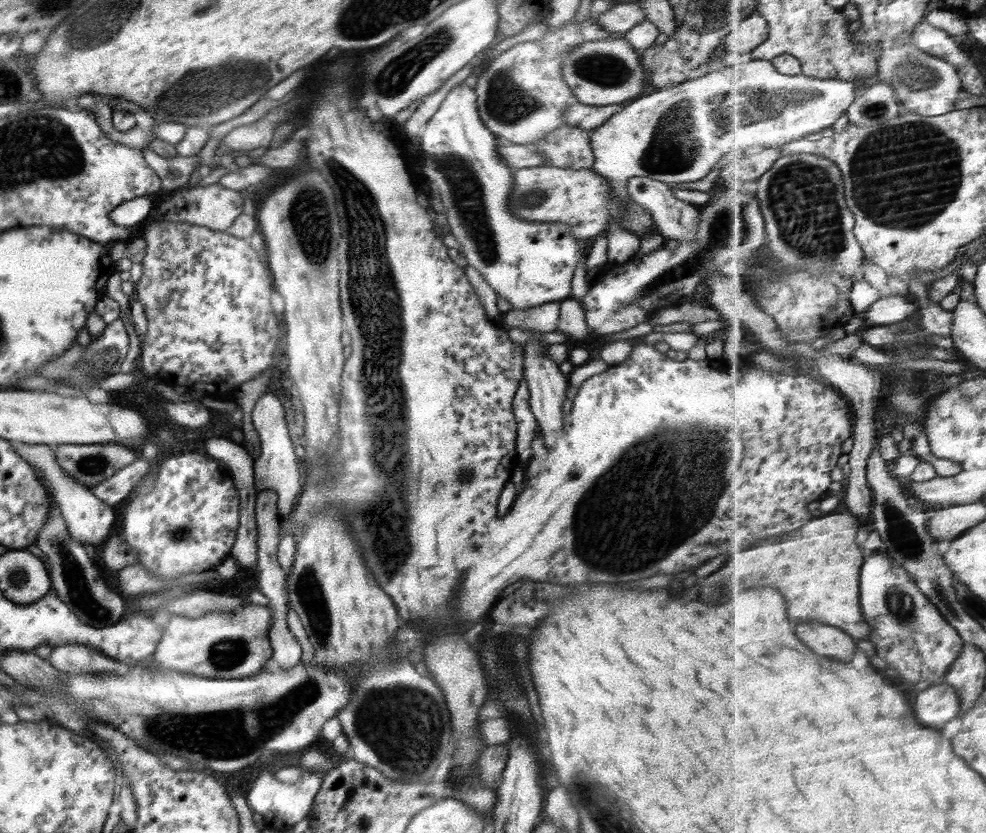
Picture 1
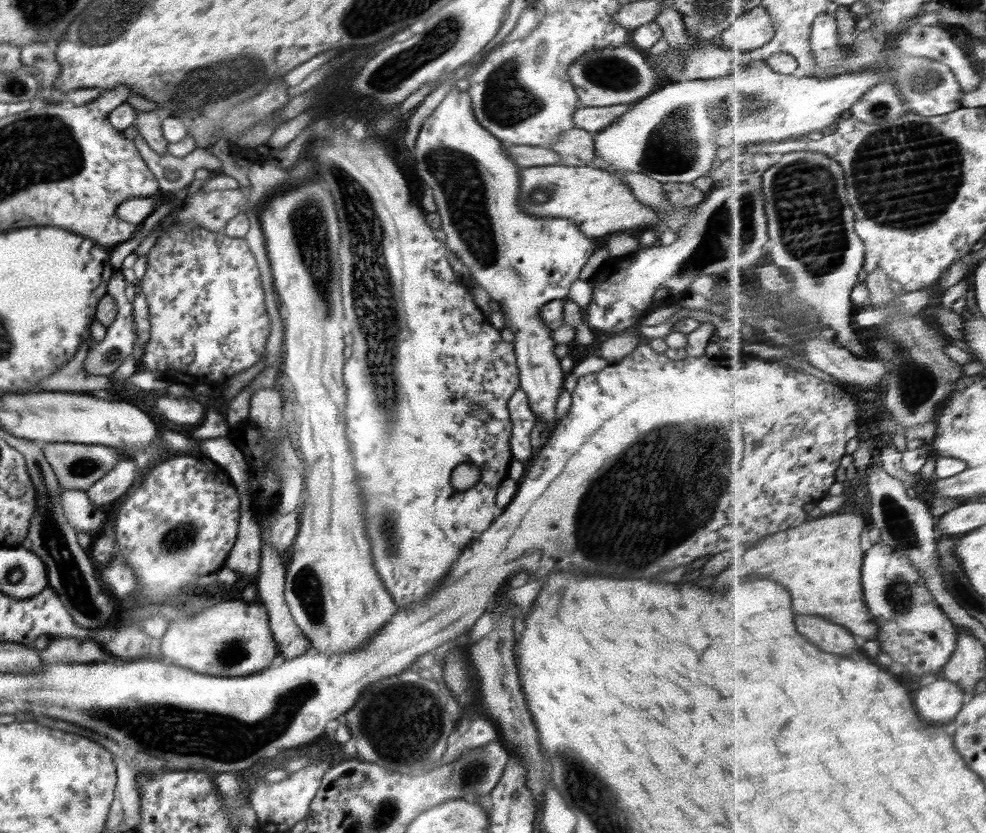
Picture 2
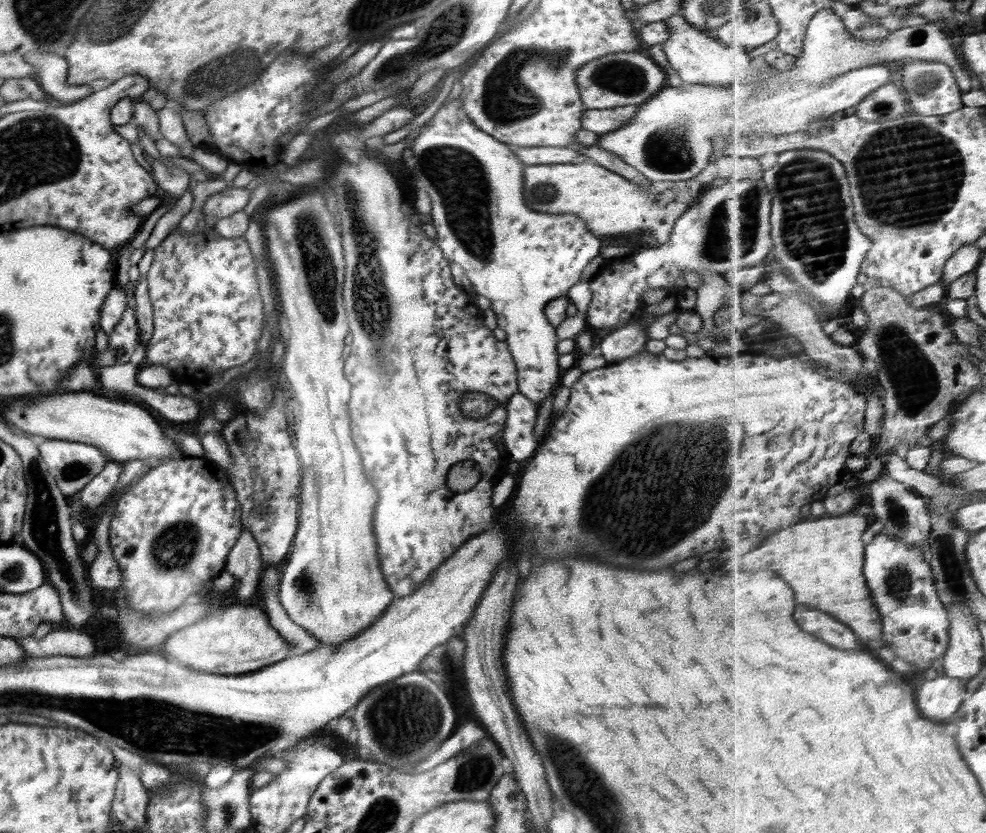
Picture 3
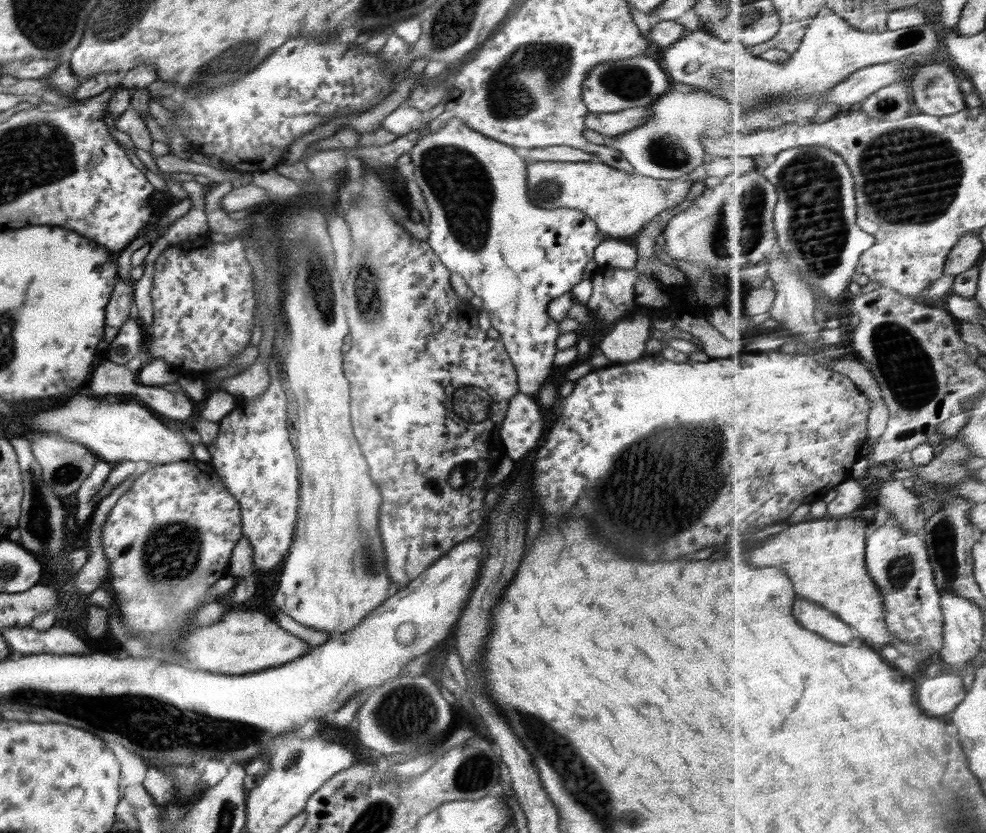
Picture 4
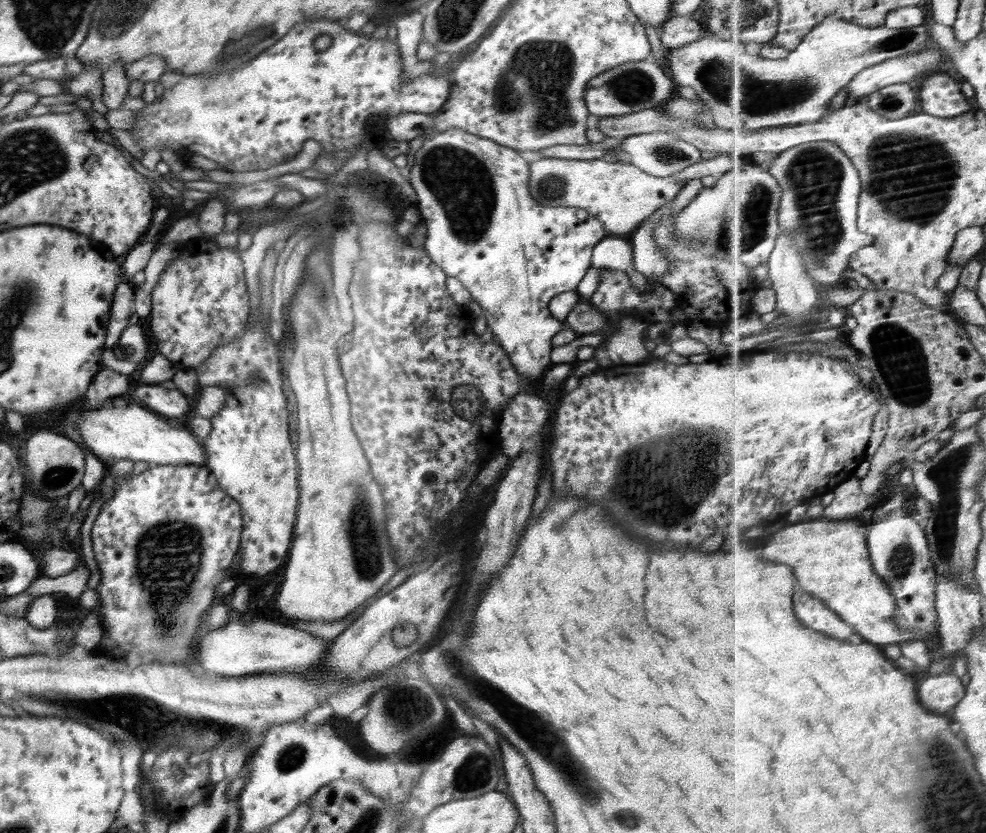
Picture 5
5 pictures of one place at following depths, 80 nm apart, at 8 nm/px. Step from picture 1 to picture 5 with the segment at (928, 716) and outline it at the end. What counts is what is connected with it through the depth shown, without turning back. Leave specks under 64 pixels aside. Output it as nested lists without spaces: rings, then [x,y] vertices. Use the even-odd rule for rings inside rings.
[[[936,672],[920,685],[920,698],[924,701],[925,706],[931,712],[940,712],[940,714],[953,712],[966,695],[966,686],[962,684],[962,672]]]

